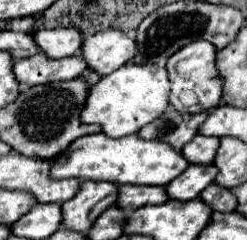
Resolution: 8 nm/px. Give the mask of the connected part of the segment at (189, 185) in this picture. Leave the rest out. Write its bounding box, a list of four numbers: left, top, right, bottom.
[165,165,217,201]

